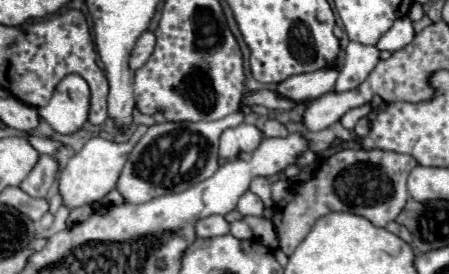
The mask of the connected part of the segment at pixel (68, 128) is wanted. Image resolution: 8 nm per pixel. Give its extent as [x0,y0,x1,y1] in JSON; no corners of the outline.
[38,74,90,134]

